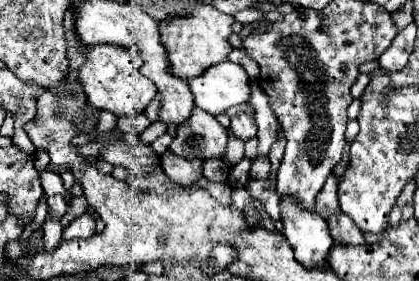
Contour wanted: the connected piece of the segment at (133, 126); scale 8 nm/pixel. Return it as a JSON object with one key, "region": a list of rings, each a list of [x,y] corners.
{"region":[[[137,114],[137,116],[133,116],[133,118],[119,118],[119,120],[117,120],[117,128],[123,130],[125,134],[129,134],[129,132],[141,134],[149,124],[151,124],[151,122],[145,118],[145,114]]]}

